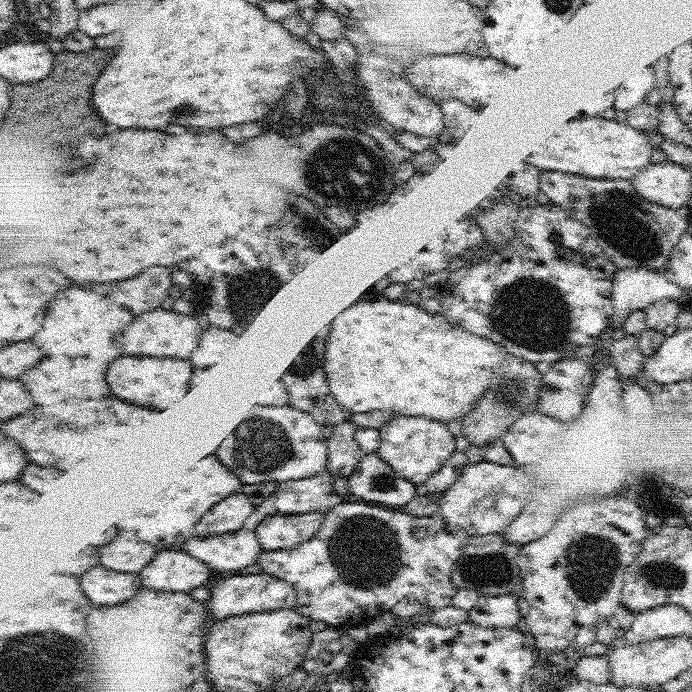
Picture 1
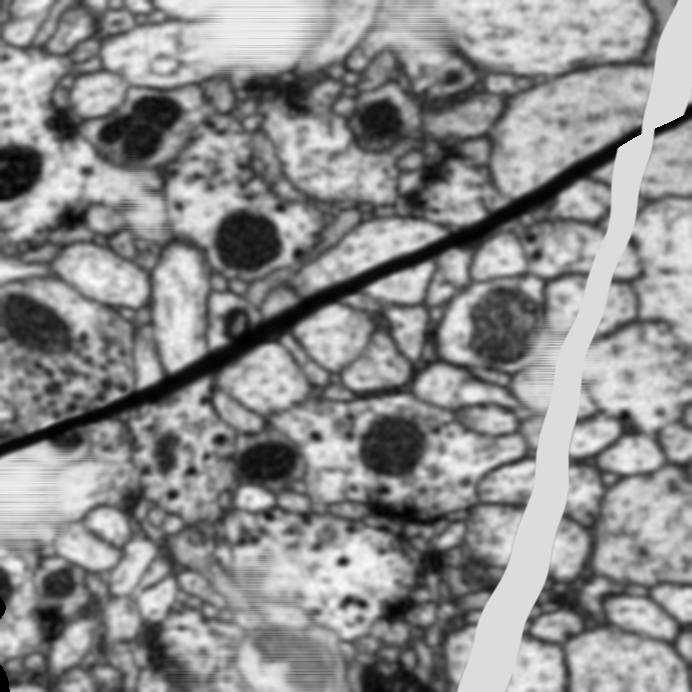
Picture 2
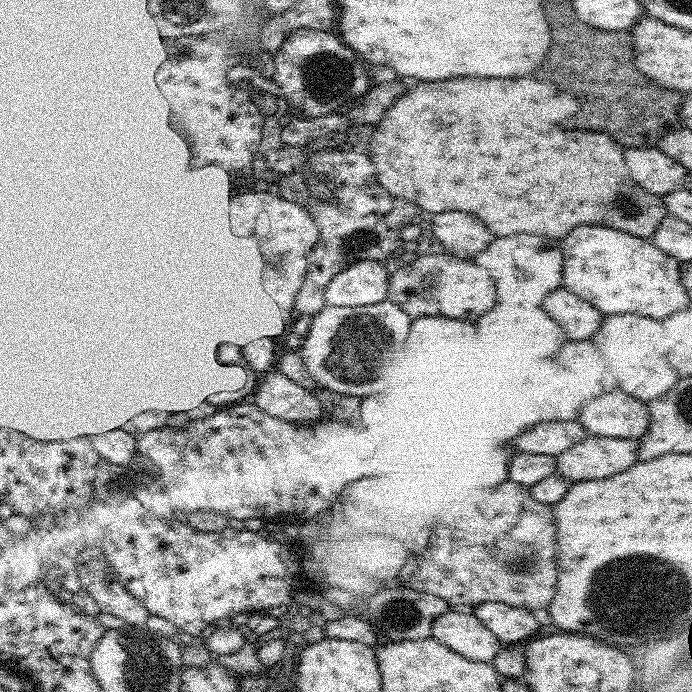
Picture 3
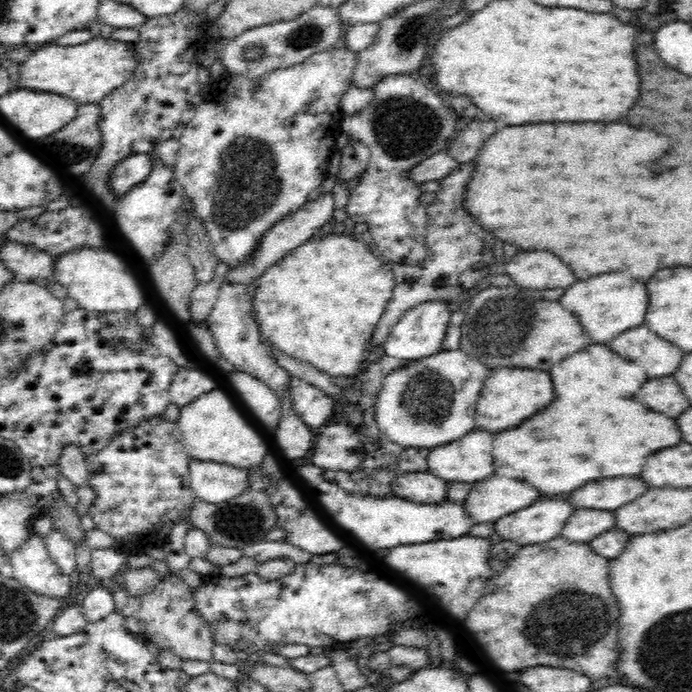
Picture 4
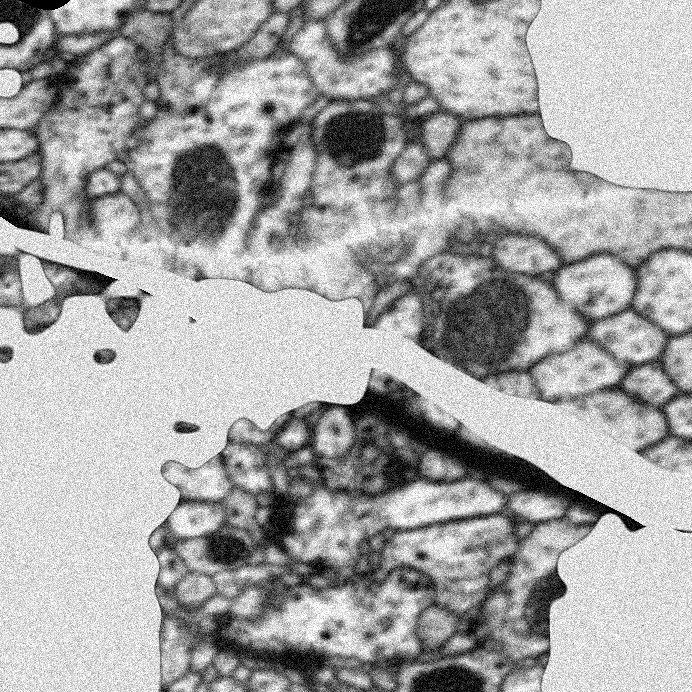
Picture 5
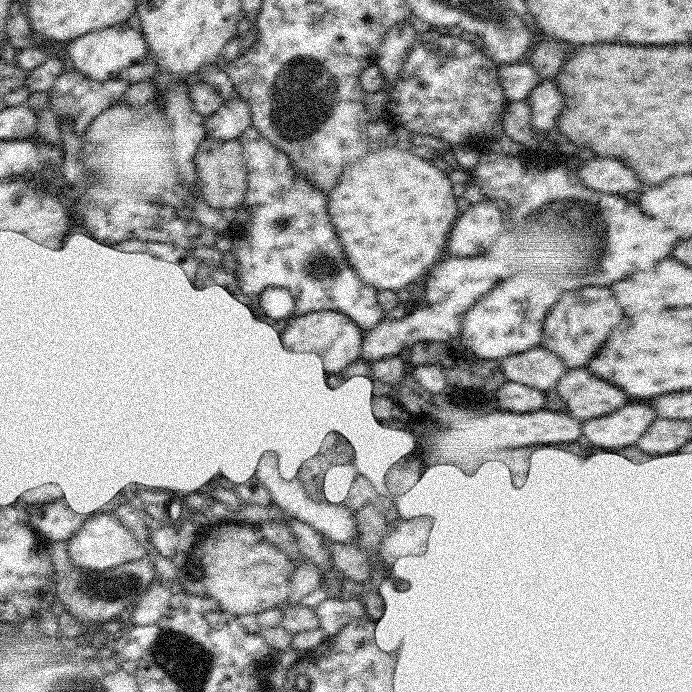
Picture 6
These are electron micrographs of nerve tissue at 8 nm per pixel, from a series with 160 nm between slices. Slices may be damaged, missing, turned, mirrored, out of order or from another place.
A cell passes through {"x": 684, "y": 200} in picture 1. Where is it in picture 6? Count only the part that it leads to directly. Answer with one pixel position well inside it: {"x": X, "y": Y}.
{"x": 119, "y": 52}

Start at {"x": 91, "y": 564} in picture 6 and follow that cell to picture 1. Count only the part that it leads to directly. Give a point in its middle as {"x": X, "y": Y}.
{"x": 664, "y": 621}

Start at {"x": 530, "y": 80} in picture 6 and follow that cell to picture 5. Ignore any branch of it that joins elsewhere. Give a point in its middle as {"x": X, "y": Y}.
{"x": 410, "y": 165}

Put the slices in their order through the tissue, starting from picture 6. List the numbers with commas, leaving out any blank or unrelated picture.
6, 5, 4, 3, 2, 1

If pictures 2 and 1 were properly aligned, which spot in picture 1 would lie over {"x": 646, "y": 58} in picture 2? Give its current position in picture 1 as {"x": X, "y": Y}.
{"x": 83, "y": 128}

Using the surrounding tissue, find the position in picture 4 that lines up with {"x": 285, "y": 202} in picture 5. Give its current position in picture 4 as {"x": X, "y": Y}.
{"x": 339, "y": 181}

